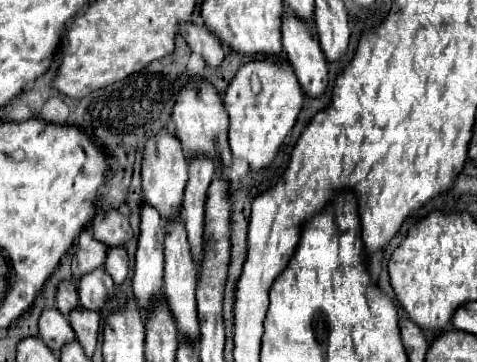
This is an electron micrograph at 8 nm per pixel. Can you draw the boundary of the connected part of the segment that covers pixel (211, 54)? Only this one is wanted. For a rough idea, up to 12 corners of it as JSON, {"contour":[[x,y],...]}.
{"contour":[[182,23],[182,35],[206,67],[226,57],[222,43],[204,27]]}

